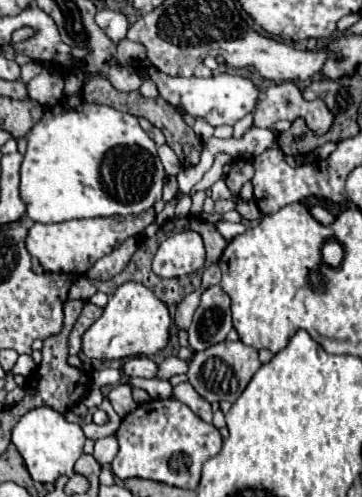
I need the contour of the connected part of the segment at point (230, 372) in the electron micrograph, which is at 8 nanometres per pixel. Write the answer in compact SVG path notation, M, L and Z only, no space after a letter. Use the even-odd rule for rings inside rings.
M223 341L205 351L195 353L191 367L187 371L187 377L189 377L189 383L195 387L195 391L205 401L213 403L213 401L225 399L225 401L233 403L239 397L239 393L243 393L243 389L247 387L247 381L251 381L251 377L259 369L259 365L261 365L261 361L259 361L255 349L251 349L249 345L243 345L241 341Z

